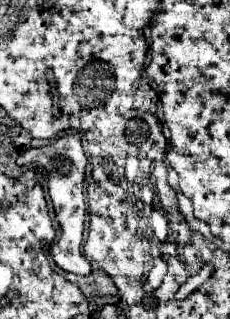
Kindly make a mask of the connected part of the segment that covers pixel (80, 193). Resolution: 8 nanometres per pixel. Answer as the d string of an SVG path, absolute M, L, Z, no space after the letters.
M63 135L55 141L51 141L47 147L39 149L29 149L17 159L17 165L22 167L32 163L39 163L45 169L51 169L49 179L47 179L47 189L49 197L53 201L53 209L57 213L57 221L61 225L61 237L57 237L49 245L49 253L55 259L57 267L75 273L75 275L89 275L91 265L81 253L81 243L83 243L83 229L85 229L85 165L87 157L81 147L81 135Z

